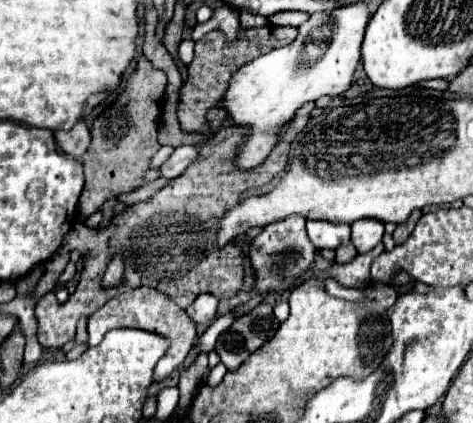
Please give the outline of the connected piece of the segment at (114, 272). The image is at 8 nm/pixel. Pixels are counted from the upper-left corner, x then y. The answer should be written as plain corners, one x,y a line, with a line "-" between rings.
117,255
111,261
111,265
109,265
107,273
105,273
105,279
103,279
103,285
105,287
113,287
115,283
119,283
123,279
123,267
121,265
123,265
123,259
121,259
121,255

